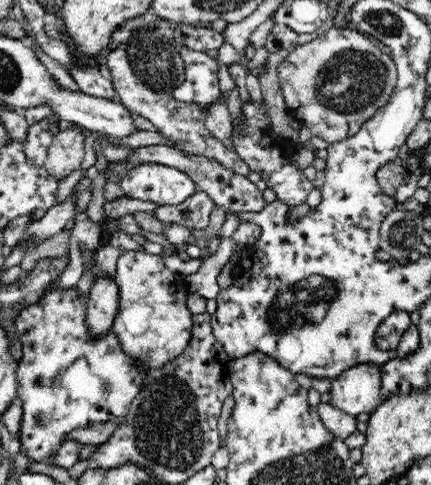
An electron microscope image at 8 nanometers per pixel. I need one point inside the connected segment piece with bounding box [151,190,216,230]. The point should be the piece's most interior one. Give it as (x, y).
(194, 213)

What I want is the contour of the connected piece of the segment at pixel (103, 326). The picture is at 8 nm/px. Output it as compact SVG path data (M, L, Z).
M95 280L89 297L86 298L85 321L90 333L98 337L105 335L113 328L118 309L119 290L115 280Z

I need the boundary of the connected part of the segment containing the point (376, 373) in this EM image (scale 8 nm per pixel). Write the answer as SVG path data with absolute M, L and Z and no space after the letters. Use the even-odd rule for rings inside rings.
M374 363L357 364L347 368L340 376L331 380L330 405L357 417L362 412L371 413L381 403L380 366Z

